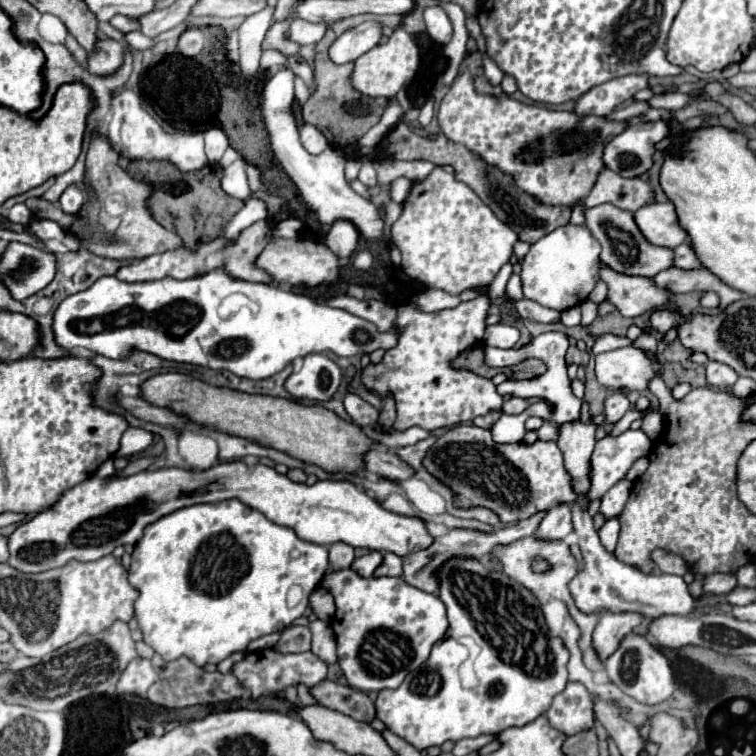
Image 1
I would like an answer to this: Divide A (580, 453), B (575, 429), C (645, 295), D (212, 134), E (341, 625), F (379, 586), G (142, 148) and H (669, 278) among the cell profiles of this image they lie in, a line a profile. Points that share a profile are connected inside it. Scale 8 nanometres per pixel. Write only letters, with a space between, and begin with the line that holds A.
A B
C
D
E F
G
H

